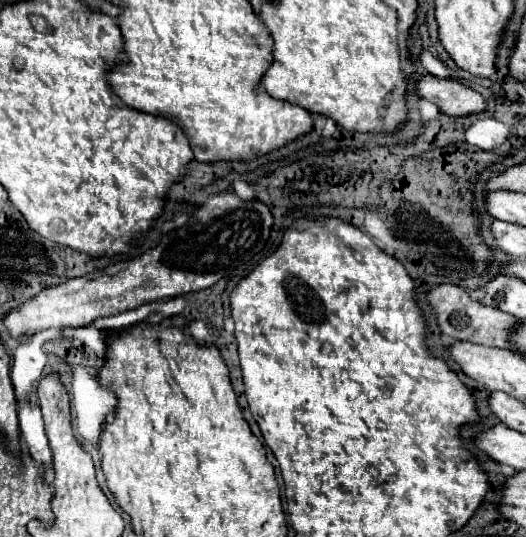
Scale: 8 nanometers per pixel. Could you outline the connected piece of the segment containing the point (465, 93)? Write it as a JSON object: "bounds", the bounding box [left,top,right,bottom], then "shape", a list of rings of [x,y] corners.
{"bounds":[416,74,486,116],"shape":[[[424,74],[416,82],[416,92],[422,98],[434,102],[448,116],[466,116],[486,110],[484,98],[476,90],[460,84],[454,78],[438,78],[432,74]]]}

